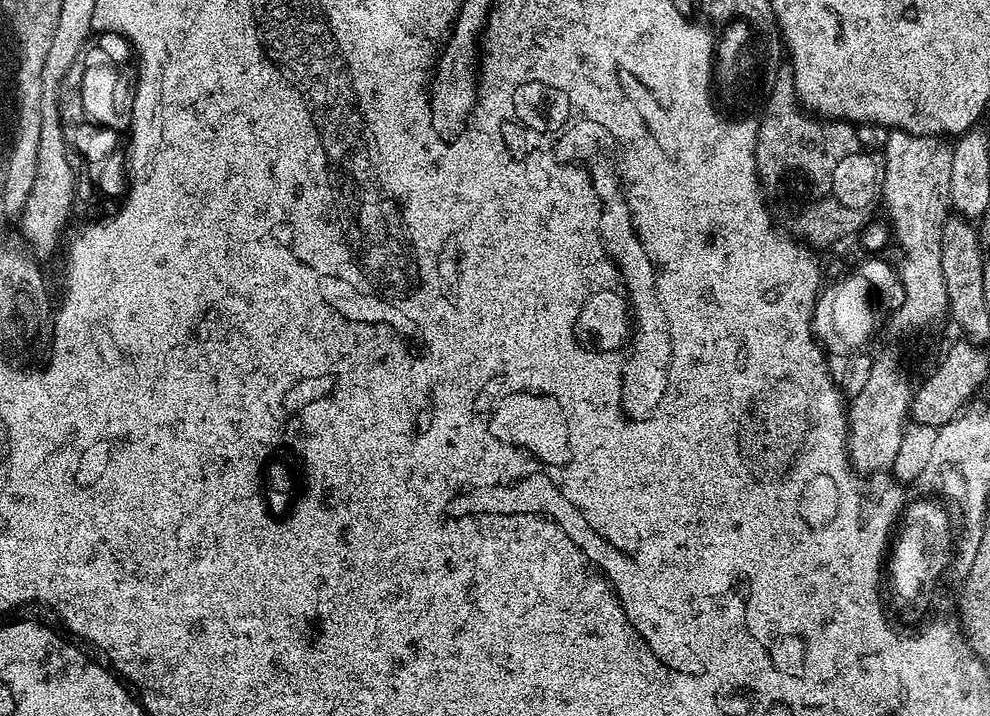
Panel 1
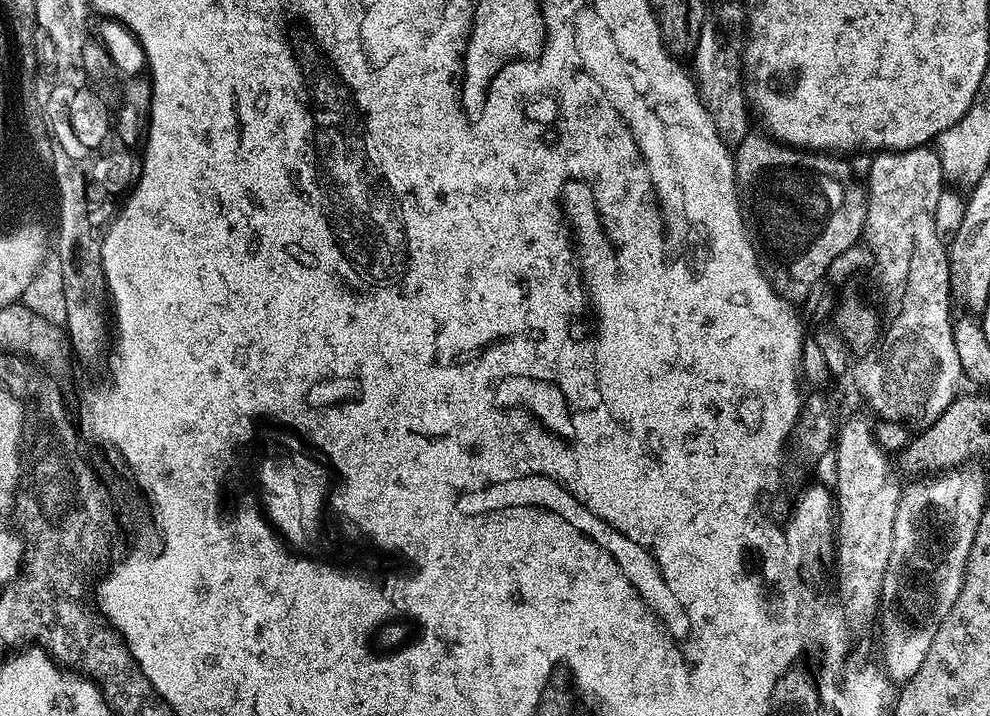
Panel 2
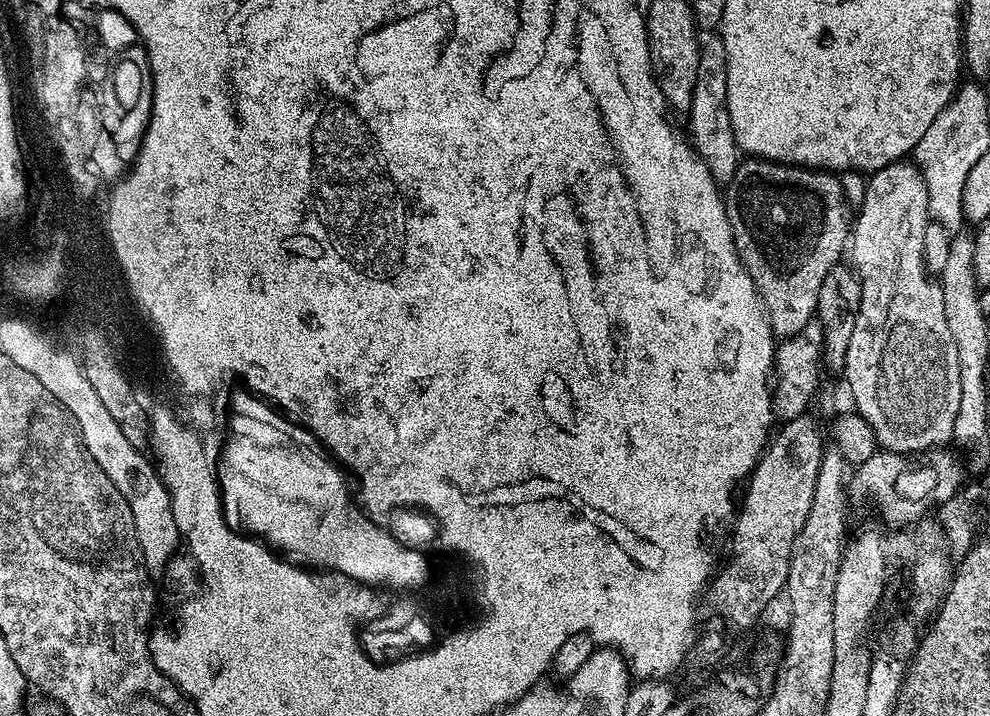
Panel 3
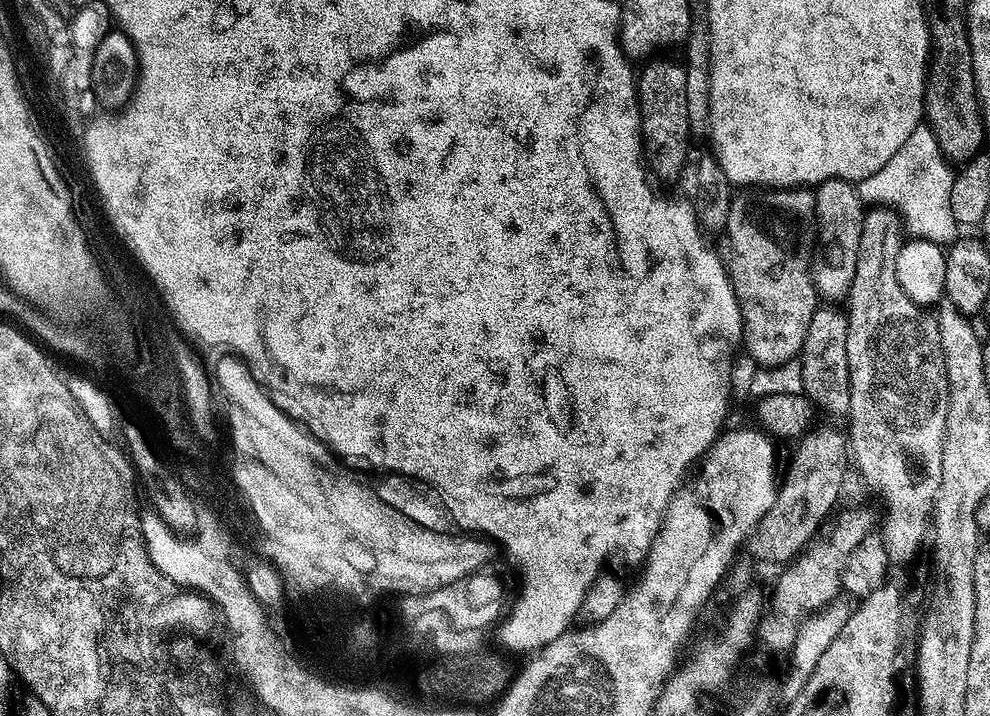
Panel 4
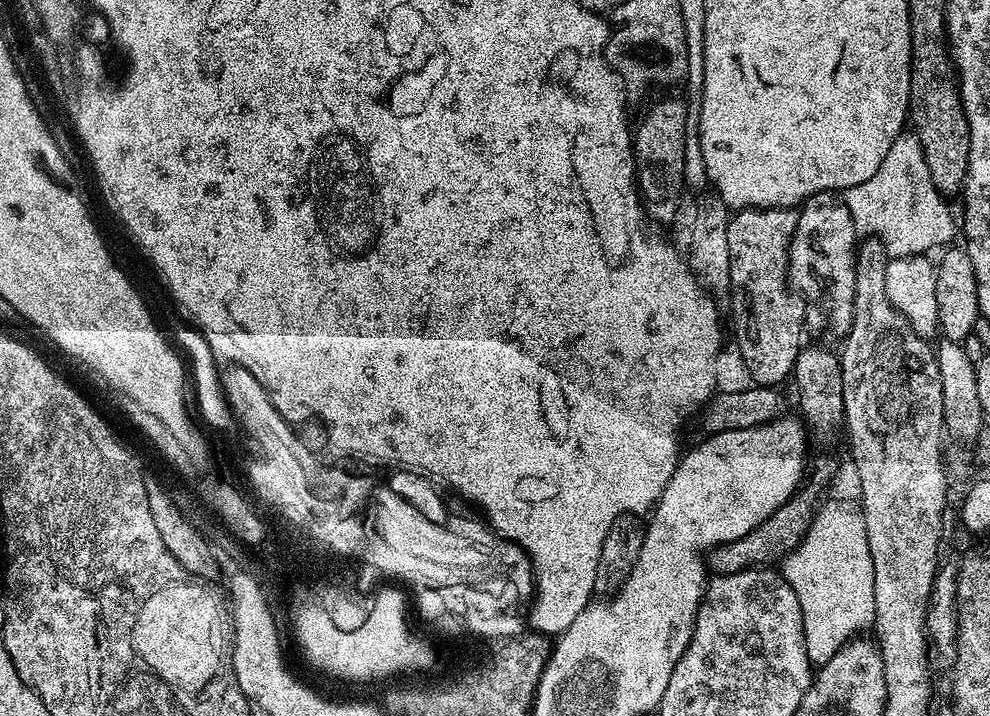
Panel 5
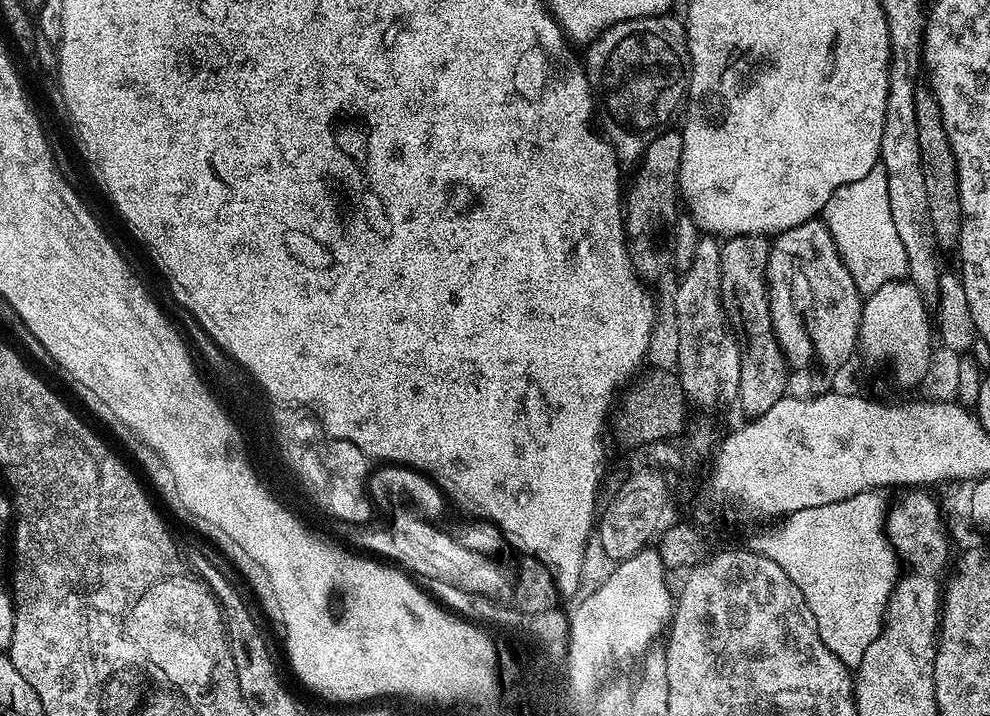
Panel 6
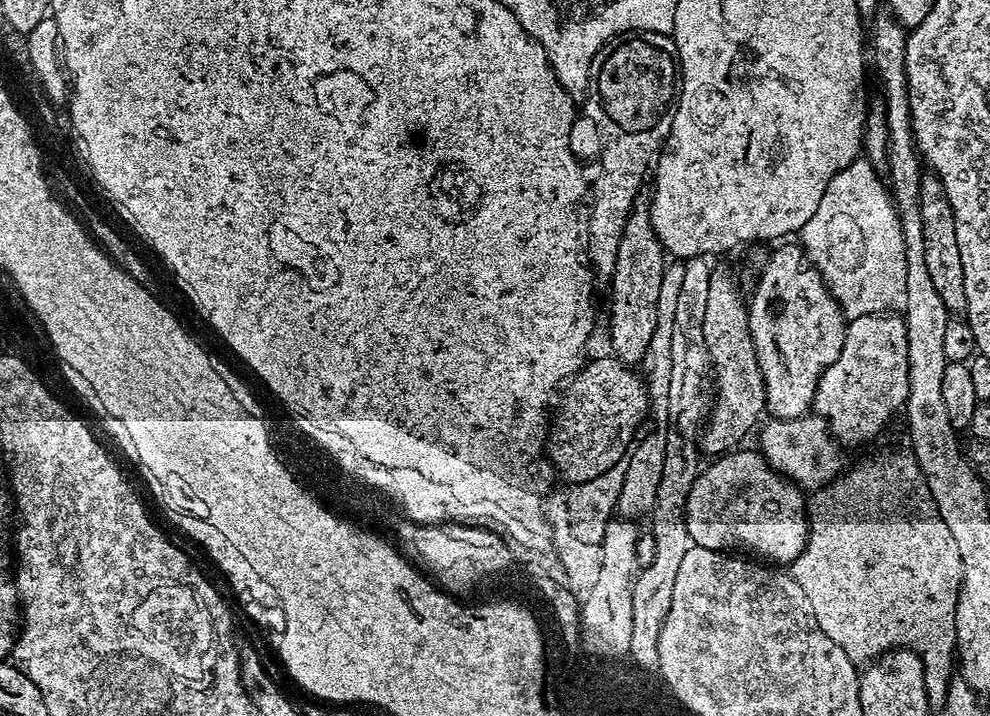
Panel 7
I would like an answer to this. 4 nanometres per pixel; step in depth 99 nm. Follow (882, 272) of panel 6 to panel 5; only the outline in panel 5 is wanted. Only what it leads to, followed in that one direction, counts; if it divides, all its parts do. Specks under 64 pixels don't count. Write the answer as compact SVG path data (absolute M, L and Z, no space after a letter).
M911 130L901 134L886 150L886 158L882 158L874 178L844 189L842 199L850 218L854 218L857 233L883 242L884 251L892 258L931 253L931 248L939 244L951 245L952 235L958 232L957 221L952 221L951 210L934 186L922 146Z

